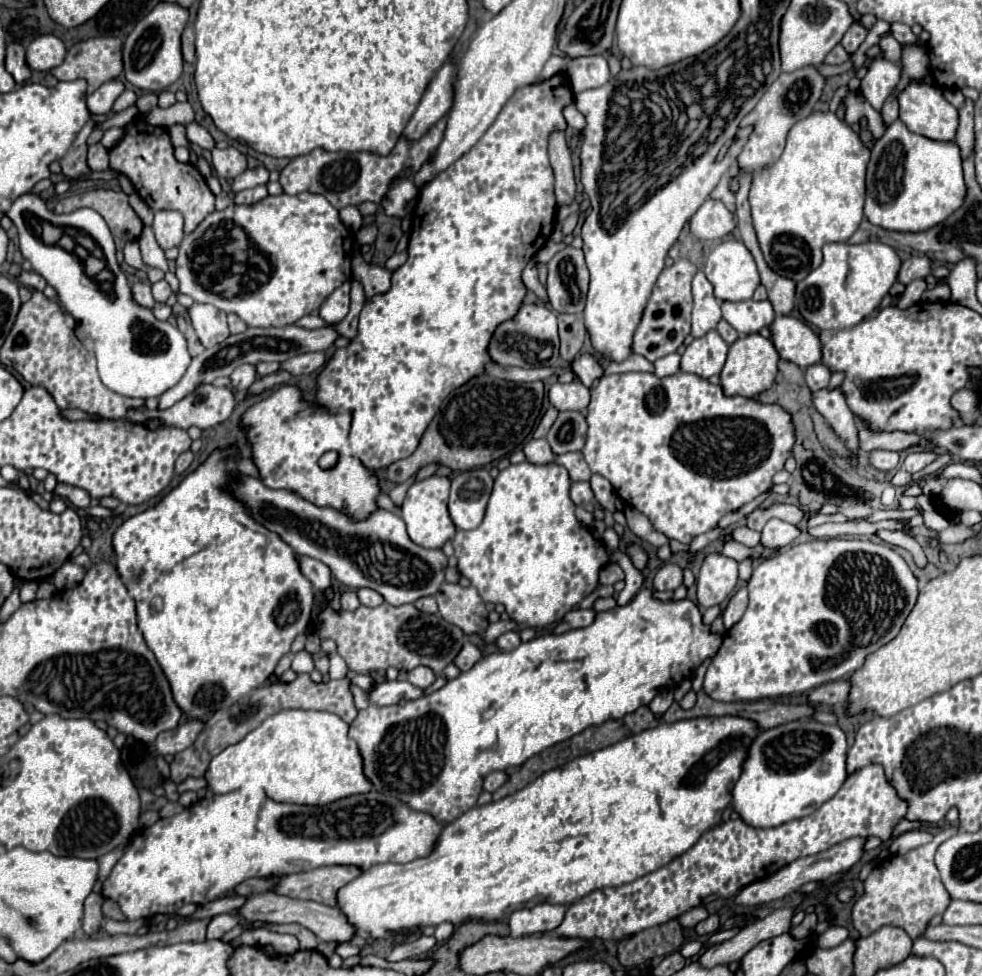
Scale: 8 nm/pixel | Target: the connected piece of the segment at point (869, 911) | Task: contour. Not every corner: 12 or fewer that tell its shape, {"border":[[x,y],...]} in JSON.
{"border":[[958,826],[872,869],[852,909],[862,937],[912,939],[952,899],[934,853]]}

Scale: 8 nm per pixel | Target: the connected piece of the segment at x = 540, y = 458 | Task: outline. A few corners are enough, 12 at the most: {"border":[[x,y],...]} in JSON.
{"border":[[546,439],[524,445],[526,459],[536,465],[554,461]]}

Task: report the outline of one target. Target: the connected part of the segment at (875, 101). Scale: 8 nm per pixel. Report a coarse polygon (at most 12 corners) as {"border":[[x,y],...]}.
{"border":[[874,59],[860,91],[878,111],[902,77],[898,63]]}

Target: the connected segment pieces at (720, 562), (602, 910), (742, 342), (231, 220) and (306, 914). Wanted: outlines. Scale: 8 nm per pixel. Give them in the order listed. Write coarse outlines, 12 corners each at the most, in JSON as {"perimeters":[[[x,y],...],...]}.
{"perimeters":[[[710,553],[698,575],[698,605],[724,603],[738,561]],[[882,765],[780,827],[742,819],[550,935],[624,939],[846,839],[886,843],[908,803]],[[760,333],[730,345],[720,373],[726,395],[772,387],[780,355]],[[310,191],[210,213],[178,291],[286,327],[352,277]],[[278,893],[250,895],[248,921],[300,923],[346,943],[356,927],[338,907]]]}

